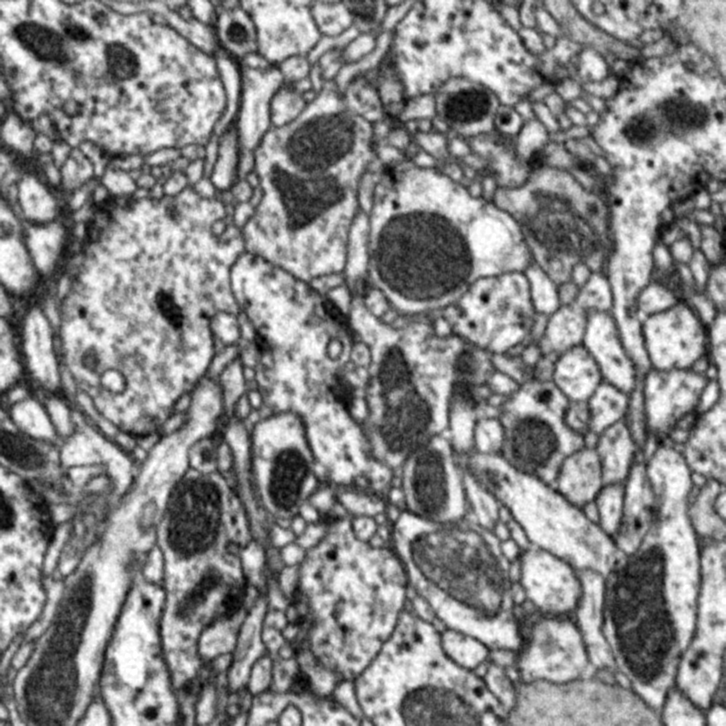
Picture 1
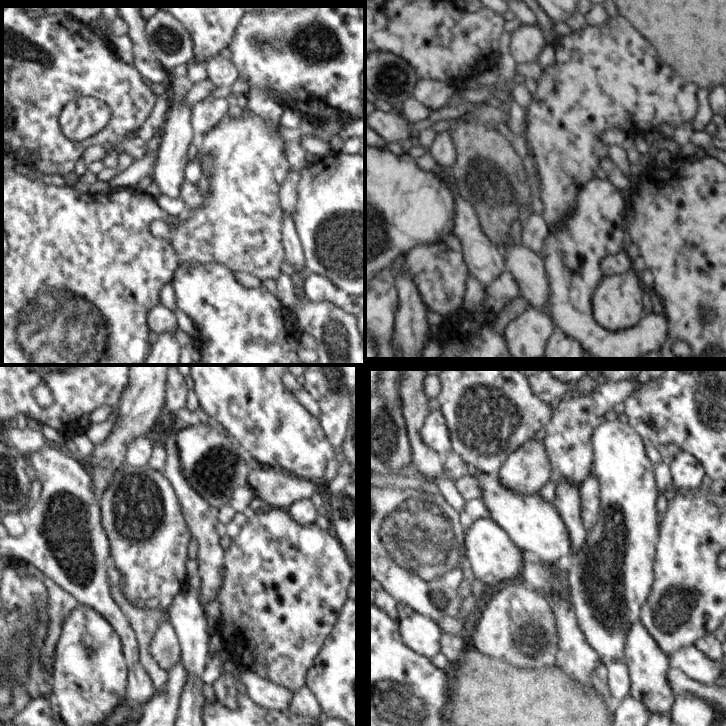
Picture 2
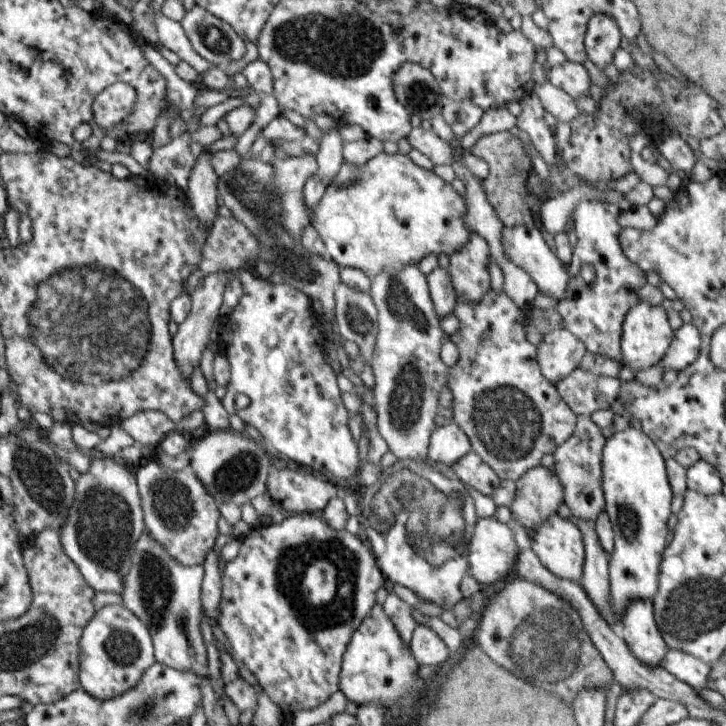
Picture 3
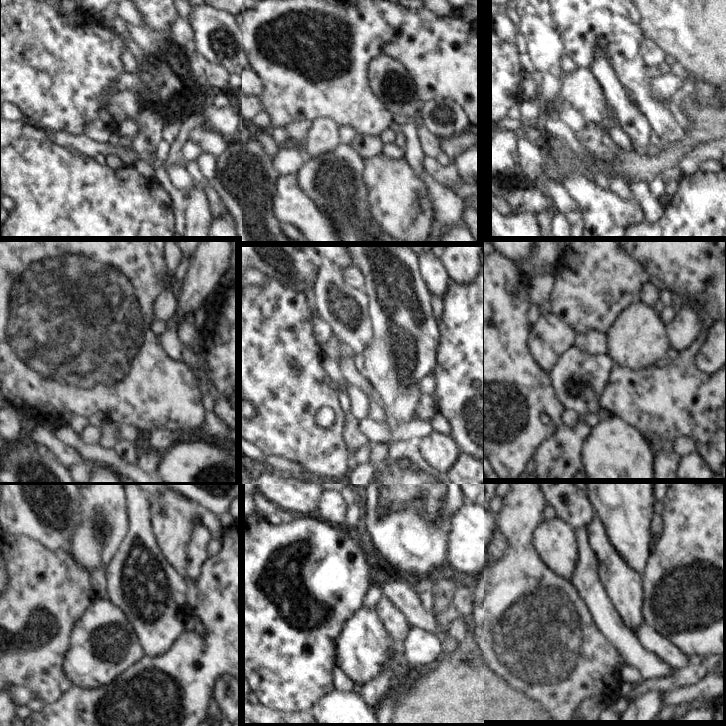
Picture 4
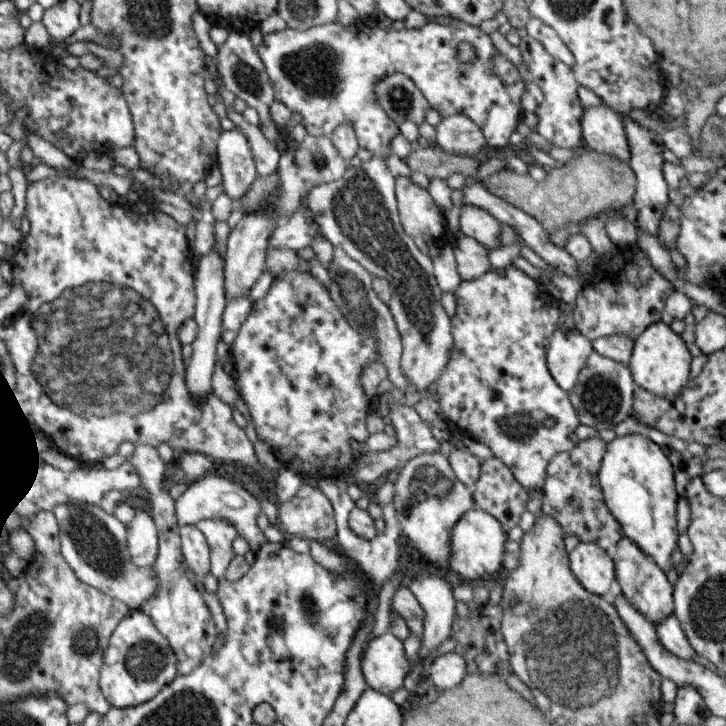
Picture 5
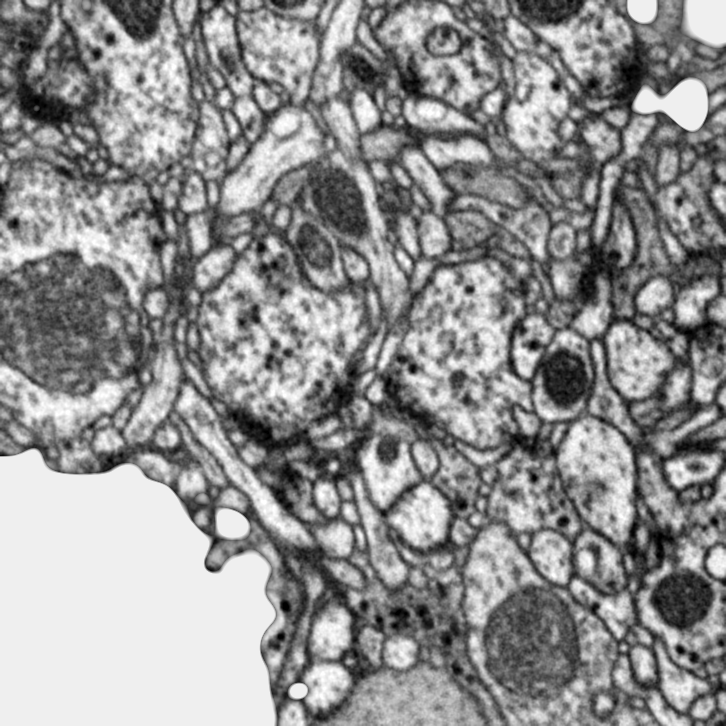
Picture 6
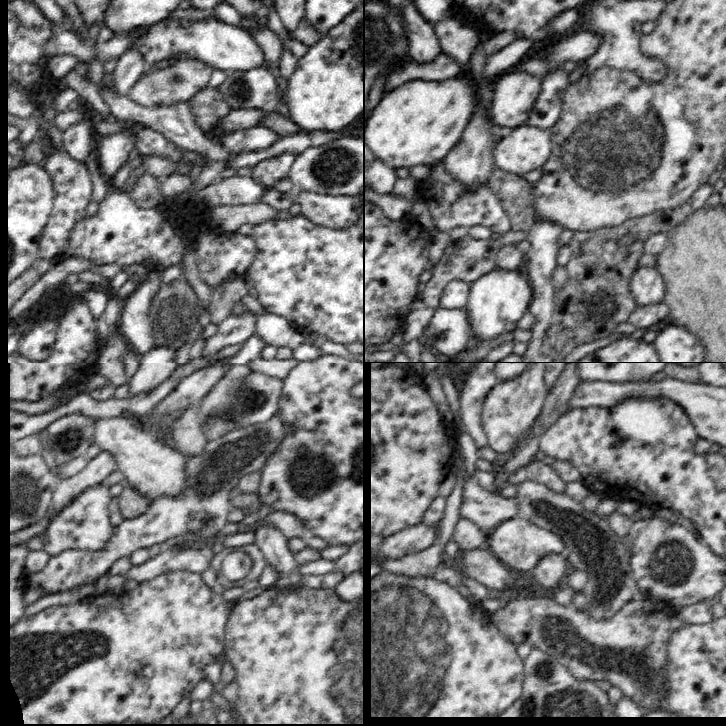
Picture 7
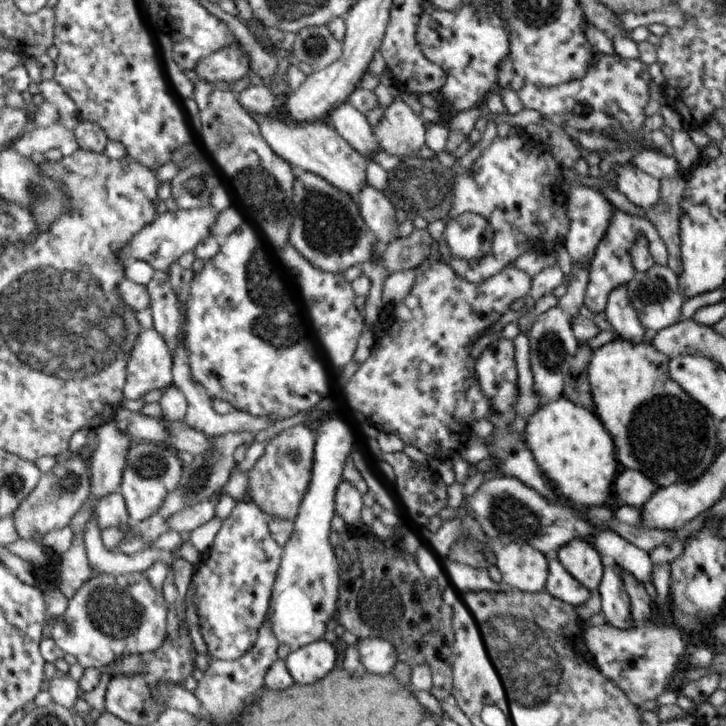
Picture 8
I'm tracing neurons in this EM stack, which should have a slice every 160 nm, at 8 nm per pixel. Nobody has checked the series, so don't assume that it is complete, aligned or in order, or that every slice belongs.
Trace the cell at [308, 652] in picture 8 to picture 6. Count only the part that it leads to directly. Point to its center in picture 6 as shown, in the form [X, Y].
[325, 686]

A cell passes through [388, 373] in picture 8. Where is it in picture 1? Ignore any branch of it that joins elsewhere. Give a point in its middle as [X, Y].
[537, 440]

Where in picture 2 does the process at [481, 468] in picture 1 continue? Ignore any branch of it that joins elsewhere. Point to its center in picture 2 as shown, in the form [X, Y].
[533, 525]

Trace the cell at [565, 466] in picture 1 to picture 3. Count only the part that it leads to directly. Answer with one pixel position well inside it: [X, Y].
[539, 495]

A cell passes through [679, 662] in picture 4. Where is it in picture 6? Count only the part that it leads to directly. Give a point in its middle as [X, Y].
[619, 612]

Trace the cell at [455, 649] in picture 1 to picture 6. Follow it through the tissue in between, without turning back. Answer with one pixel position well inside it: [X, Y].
[401, 654]

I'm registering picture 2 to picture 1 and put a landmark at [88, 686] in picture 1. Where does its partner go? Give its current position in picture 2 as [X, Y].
[45, 688]

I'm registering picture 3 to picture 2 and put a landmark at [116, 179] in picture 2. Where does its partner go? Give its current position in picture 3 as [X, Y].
[155, 171]

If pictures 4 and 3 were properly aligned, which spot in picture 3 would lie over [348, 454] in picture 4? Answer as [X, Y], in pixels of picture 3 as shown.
[350, 449]

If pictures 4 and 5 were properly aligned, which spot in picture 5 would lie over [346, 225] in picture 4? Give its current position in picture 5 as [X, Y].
[376, 246]

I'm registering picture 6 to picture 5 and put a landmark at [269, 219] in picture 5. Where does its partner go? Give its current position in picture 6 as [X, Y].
[247, 197]

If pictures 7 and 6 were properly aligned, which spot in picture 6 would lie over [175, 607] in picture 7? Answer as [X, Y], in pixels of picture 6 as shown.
[156, 124]

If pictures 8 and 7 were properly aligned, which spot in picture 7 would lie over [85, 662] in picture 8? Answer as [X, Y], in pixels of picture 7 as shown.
[719, 578]

